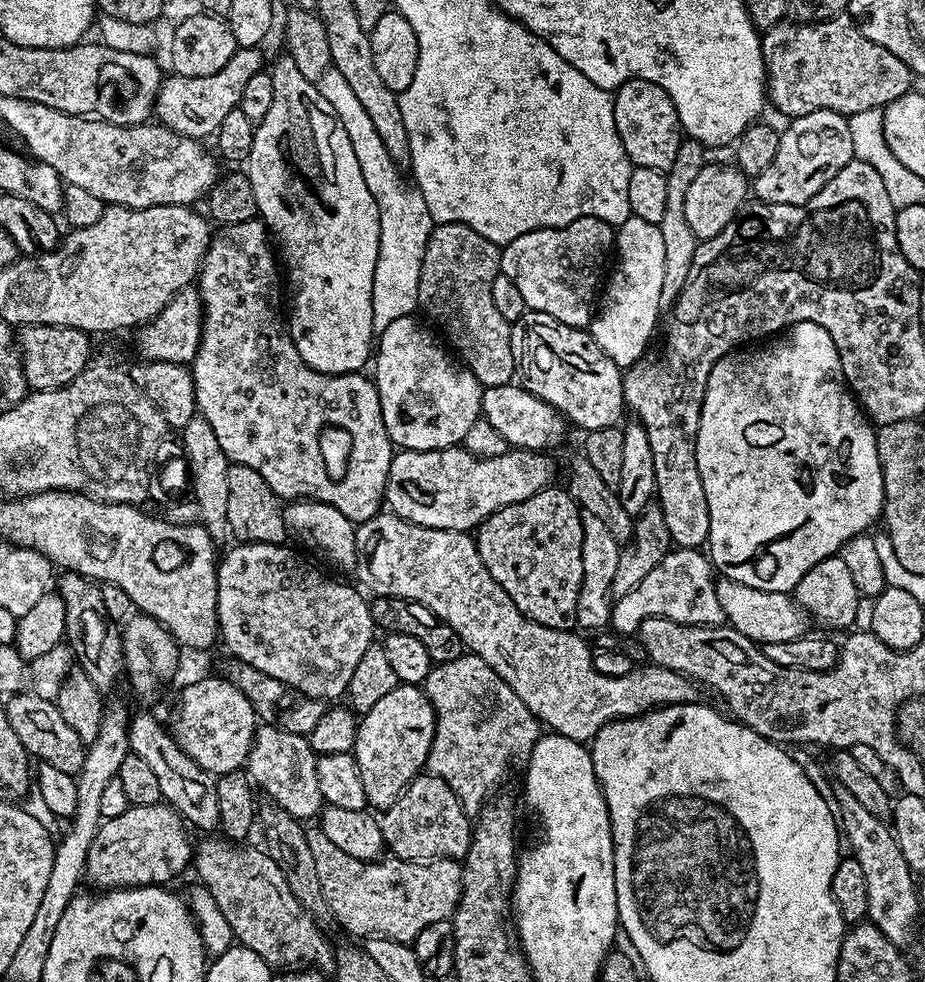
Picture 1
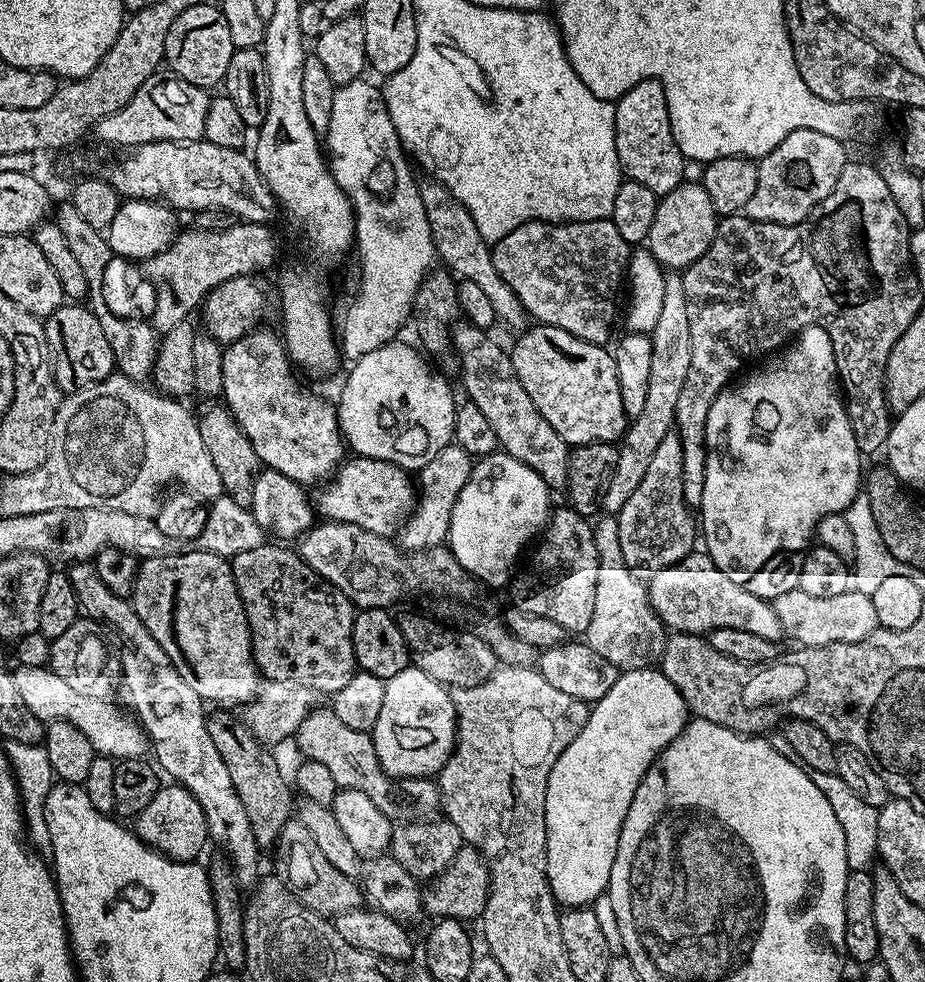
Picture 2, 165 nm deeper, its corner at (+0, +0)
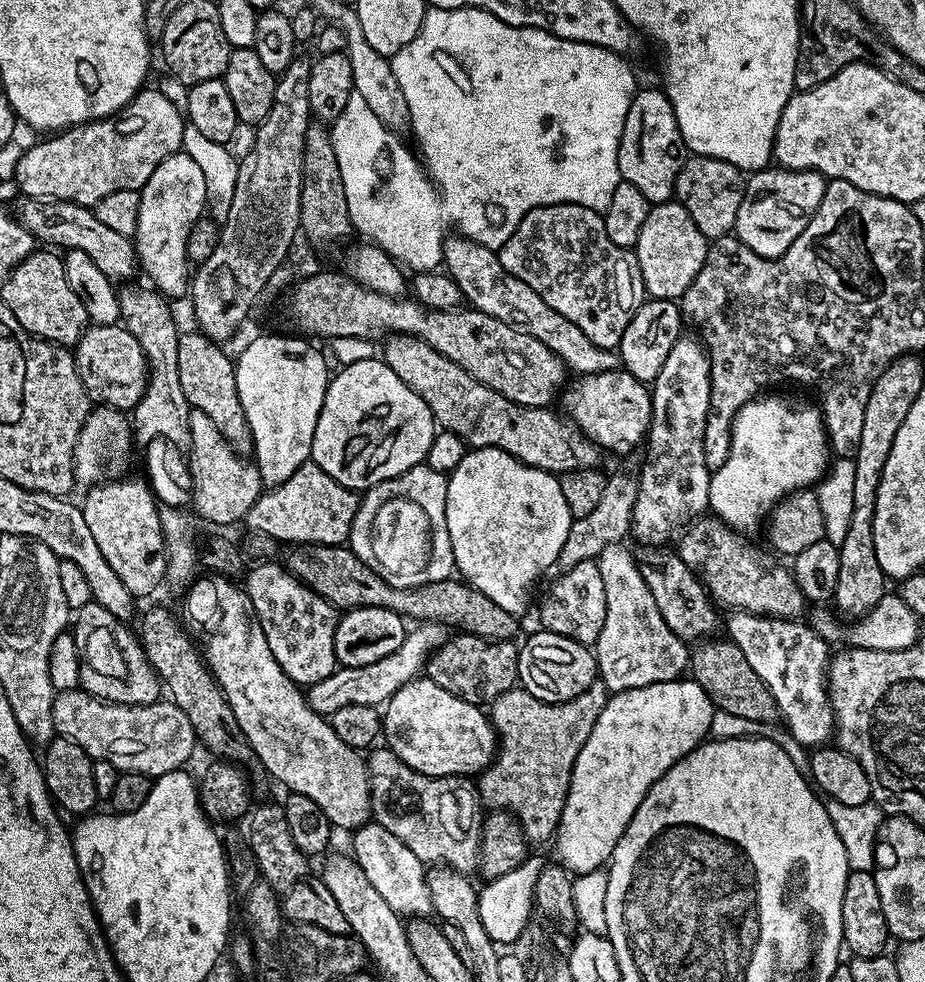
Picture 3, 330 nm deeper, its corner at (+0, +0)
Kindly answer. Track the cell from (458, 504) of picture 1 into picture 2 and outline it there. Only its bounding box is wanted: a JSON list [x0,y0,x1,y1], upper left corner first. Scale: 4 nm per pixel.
[314,456,414,537]

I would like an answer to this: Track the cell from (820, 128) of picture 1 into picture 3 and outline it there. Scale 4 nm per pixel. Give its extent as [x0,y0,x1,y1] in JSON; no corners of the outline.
[734,166,826,260]

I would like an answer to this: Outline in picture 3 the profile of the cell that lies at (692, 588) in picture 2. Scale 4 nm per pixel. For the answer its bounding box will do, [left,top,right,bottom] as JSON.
[726,611,835,748]

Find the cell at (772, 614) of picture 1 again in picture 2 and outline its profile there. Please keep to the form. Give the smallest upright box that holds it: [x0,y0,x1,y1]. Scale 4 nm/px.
[771,588,878,648]

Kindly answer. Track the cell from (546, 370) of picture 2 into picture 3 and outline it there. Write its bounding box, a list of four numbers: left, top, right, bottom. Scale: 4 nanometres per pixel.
[563,372,652,456]

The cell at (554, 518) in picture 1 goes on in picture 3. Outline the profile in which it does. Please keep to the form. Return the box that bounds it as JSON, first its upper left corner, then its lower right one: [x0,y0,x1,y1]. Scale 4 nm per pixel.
[539,560,606,645]

